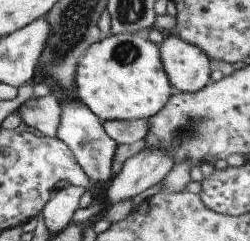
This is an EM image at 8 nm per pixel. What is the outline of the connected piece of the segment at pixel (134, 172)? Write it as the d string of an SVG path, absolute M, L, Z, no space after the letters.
M162 148L142 149L127 158L120 172L110 178L104 195L104 204L108 208L117 202L130 200L142 190L160 182L171 168L172 156L164 156Z

